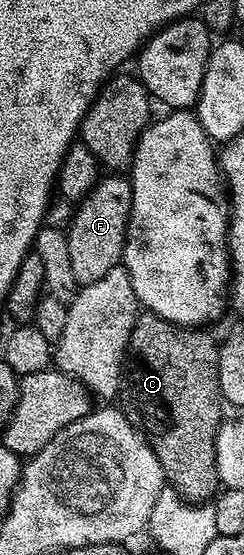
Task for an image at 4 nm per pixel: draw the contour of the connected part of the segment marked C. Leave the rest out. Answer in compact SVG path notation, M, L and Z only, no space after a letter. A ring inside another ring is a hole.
M151 312L141 313L128 341L118 395L119 409L123 410L133 428L143 434L154 456L158 456L167 485L175 489L184 501L201 504L215 499L221 489L216 463L216 437L222 421L218 380L220 348L217 339L212 339L208 332L204 328L179 326Z

